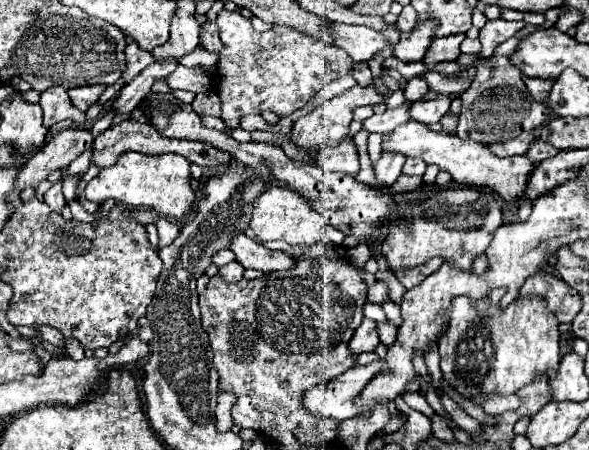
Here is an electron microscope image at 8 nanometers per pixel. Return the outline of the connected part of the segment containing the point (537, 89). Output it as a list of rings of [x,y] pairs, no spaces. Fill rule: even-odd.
[[[524,78],[524,84],[528,86],[528,92],[538,100],[544,102],[550,94],[550,88],[554,84],[554,80],[550,78]]]

